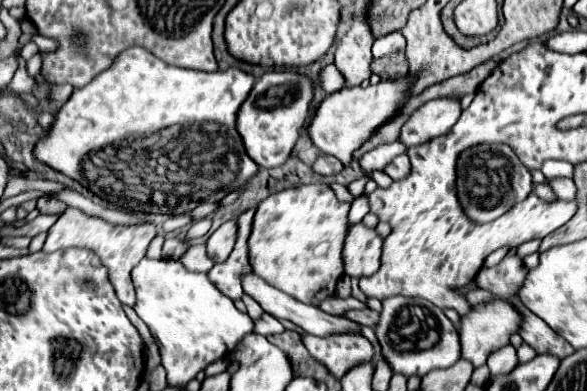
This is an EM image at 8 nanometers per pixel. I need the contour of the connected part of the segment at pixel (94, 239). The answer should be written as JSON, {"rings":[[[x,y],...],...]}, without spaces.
{"rings":[[[67,208],[59,216],[59,220],[51,226],[43,252],[55,252],[55,250],[65,250],[65,248],[75,248],[75,246],[93,250],[101,258],[101,262],[109,268],[109,278],[111,278],[111,284],[115,286],[119,300],[127,306],[135,306],[135,288],[129,274],[133,266],[137,266],[139,260],[145,256],[145,250],[153,238],[155,238],[155,224],[113,226],[101,218],[87,216],[79,208]]]}

